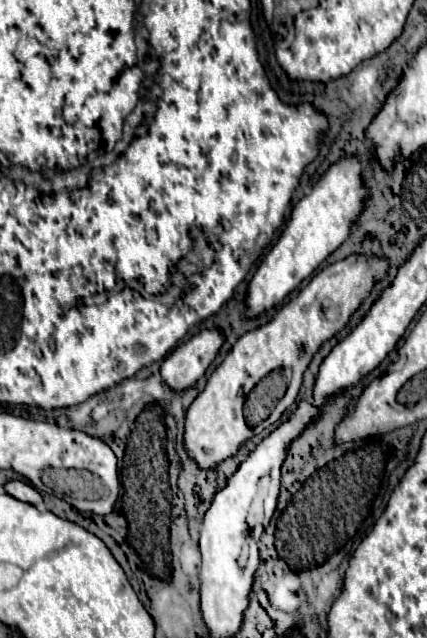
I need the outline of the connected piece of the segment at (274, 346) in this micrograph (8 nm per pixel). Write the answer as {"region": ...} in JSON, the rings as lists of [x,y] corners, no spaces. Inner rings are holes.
{"region":[[[351,255],[343,261],[337,261],[329,267],[325,267],[321,273],[317,273],[301,293],[281,307],[281,311],[275,315],[273,321],[267,325],[245,333],[233,349],[227,353],[223,363],[213,371],[213,375],[207,379],[205,389],[195,397],[191,407],[185,415],[185,431],[183,431],[183,447],[193,463],[197,463],[199,469],[215,469],[219,463],[231,459],[239,453],[241,445],[273,425],[281,419],[281,415],[287,411],[287,407],[297,399],[303,373],[311,361],[311,357],[317,353],[323,341],[331,339],[349,317],[357,311],[361,301],[369,295],[371,285],[375,279],[383,277],[387,273],[387,263],[383,259],[371,259]],[[273,369],[291,369],[291,381],[285,397],[277,403],[271,417],[261,423],[257,429],[249,429],[243,419],[243,403],[247,393],[261,381],[261,377],[269,375]]]}

